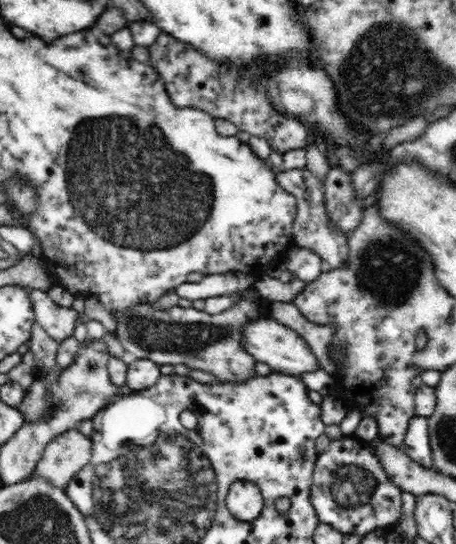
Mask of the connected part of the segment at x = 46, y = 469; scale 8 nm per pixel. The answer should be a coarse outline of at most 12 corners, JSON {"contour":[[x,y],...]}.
{"contour":[[90,436],[52,438],[29,477],[64,490],[91,460]]}

